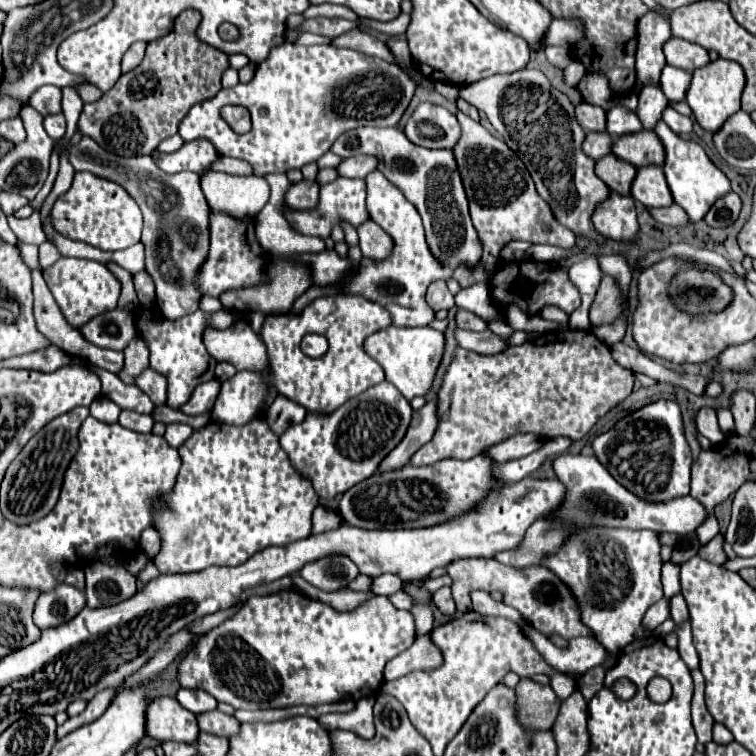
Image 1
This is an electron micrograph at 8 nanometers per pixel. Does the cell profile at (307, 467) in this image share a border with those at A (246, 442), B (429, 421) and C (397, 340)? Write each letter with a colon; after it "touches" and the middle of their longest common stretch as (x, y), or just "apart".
A: touches (297, 471)
B: touches (398, 442)
C: touches (398, 390)

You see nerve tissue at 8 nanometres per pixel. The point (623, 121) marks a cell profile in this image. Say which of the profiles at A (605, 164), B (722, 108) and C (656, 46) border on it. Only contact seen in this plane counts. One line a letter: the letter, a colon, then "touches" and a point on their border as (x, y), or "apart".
A: apart
B: apart
C: apart

